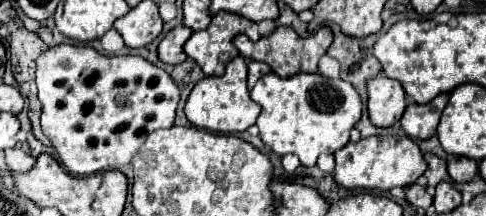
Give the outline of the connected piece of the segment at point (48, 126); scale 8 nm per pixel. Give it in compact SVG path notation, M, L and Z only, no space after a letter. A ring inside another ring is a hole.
M67 45L49 47L37 59L37 89L43 105L41 129L61 157L71 175L93 175L97 171L119 169L135 157L145 137L157 129L173 125L179 103L179 87L171 77L139 55L101 55L93 47Z

